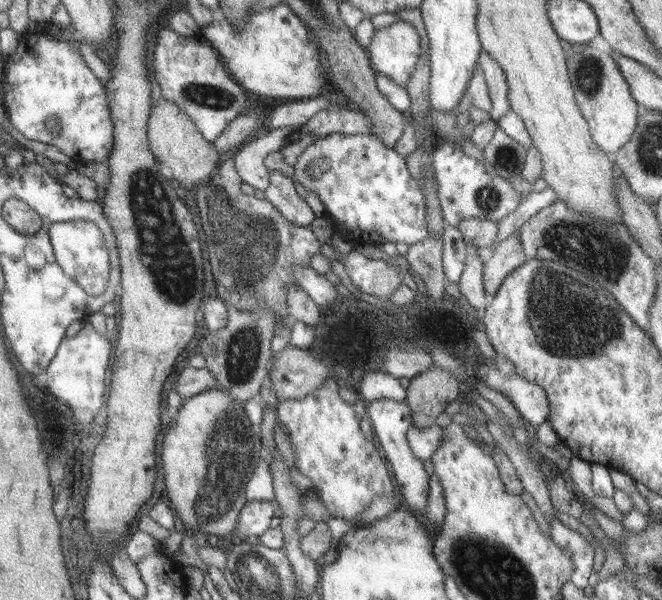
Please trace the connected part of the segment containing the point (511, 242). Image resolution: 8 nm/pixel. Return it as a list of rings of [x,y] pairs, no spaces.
[[[514,230],[512,236],[498,242],[495,247],[493,256],[483,264],[483,287],[489,298],[498,292],[510,273],[529,259],[521,247],[517,230]]]

